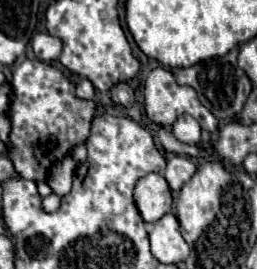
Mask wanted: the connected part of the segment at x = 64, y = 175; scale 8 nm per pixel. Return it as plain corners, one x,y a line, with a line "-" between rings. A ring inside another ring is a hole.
68,156
64,160
60,160
58,164
54,164
50,168
50,176
48,176
48,186
54,190
56,196
66,196
72,188
72,178
74,178
74,170
76,170
76,164
74,160

